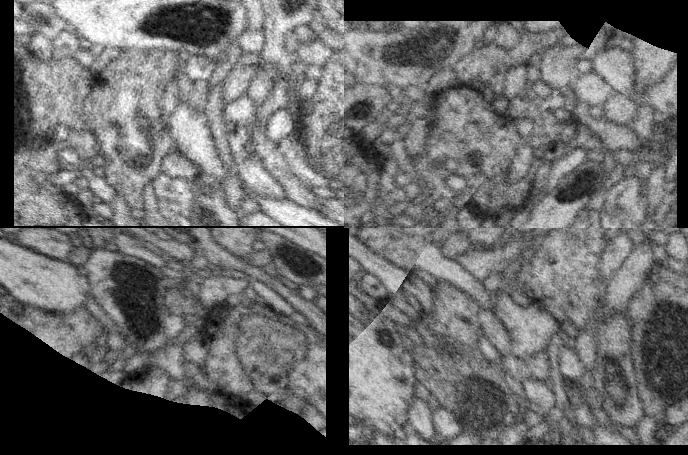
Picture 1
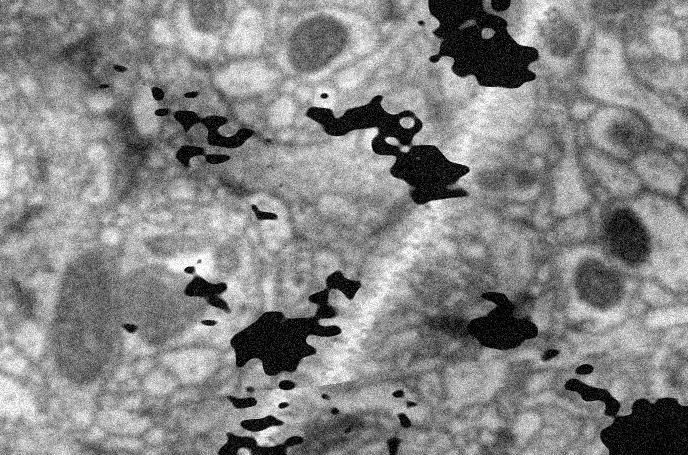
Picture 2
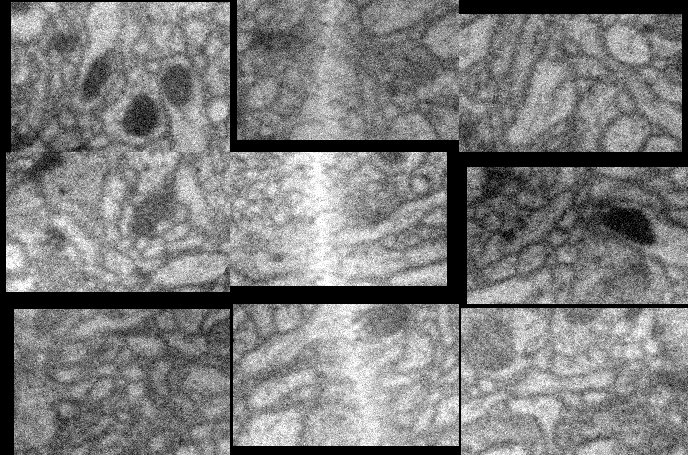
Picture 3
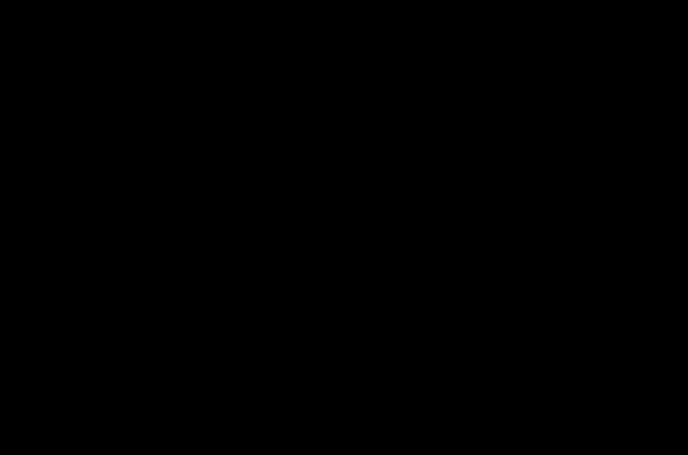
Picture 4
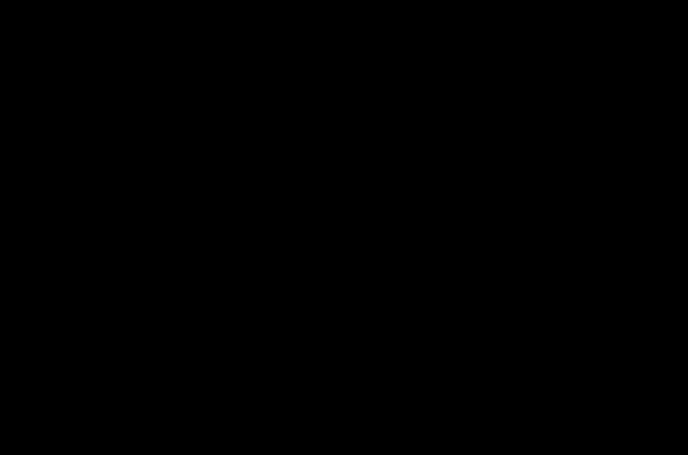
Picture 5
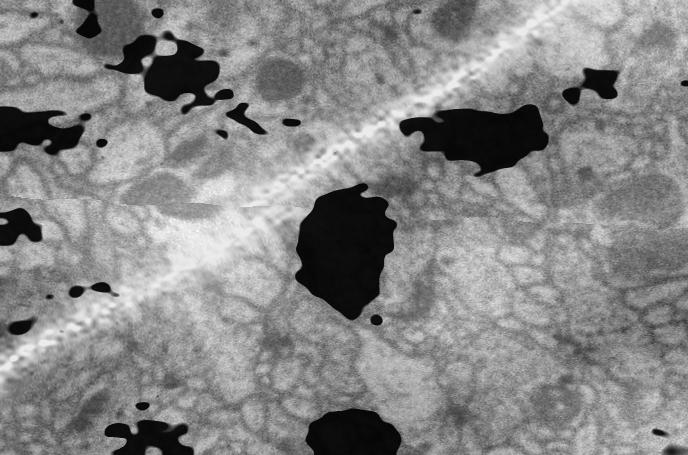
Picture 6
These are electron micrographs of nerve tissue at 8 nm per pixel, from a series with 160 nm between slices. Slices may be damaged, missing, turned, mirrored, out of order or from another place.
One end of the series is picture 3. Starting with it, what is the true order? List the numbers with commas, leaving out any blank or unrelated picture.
3, 1, 2, 6

